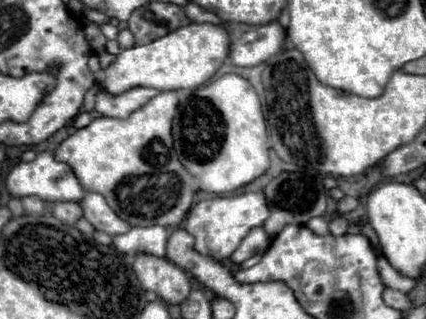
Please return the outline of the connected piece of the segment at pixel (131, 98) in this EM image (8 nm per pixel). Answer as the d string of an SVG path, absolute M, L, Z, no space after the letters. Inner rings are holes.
M132 88L118 96L110 96L100 90L96 94L96 112L110 118L128 118L132 112L142 108L148 100L152 100L158 94L160 90L156 88Z

